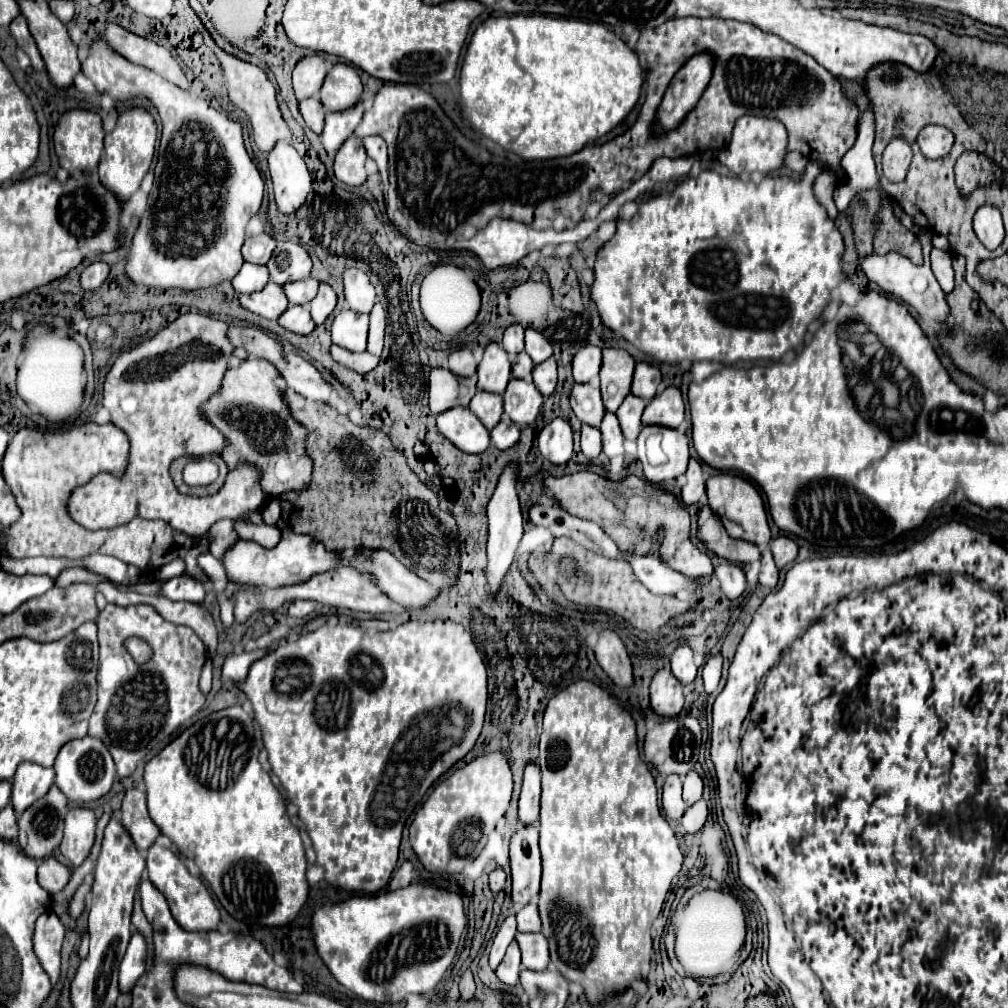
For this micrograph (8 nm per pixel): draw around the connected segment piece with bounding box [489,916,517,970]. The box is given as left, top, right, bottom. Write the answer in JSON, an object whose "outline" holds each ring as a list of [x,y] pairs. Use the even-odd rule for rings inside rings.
{"outline":[[[507,916],[507,918],[503,920],[503,924],[501,924],[499,932],[495,934],[493,944],[491,944],[491,952],[489,952],[489,966],[491,966],[493,970],[495,970],[495,968],[499,966],[499,962],[503,960],[507,946],[509,946],[509,944],[513,942],[513,938],[515,938],[515,932],[517,932],[517,928],[515,928],[515,916]]]}

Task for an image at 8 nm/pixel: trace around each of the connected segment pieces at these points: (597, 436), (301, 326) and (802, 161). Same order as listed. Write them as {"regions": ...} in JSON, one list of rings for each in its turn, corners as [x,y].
{"regions":[[[[583,426],[581,430],[581,452],[587,458],[597,458],[601,454],[601,432],[593,426]]],[[[289,306],[279,316],[279,324],[295,334],[301,334],[301,336],[307,336],[315,330],[315,322],[313,322],[307,306]]],[[[797,151],[789,152],[784,161],[785,165],[796,174],[802,175],[807,164],[807,156]]]]}

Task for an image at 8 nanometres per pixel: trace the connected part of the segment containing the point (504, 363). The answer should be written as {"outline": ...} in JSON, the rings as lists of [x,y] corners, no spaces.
{"outline":[[[491,342],[483,354],[483,360],[479,362],[477,368],[477,388],[485,392],[495,392],[503,394],[507,388],[507,382],[511,380],[511,364],[507,358],[507,352]]]}

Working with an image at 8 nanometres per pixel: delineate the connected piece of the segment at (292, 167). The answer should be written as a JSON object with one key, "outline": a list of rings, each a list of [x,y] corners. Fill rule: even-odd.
{"outline":[[[285,140],[277,142],[269,158],[269,172],[275,188],[275,202],[283,214],[293,214],[311,192],[311,176],[305,160]]]}

